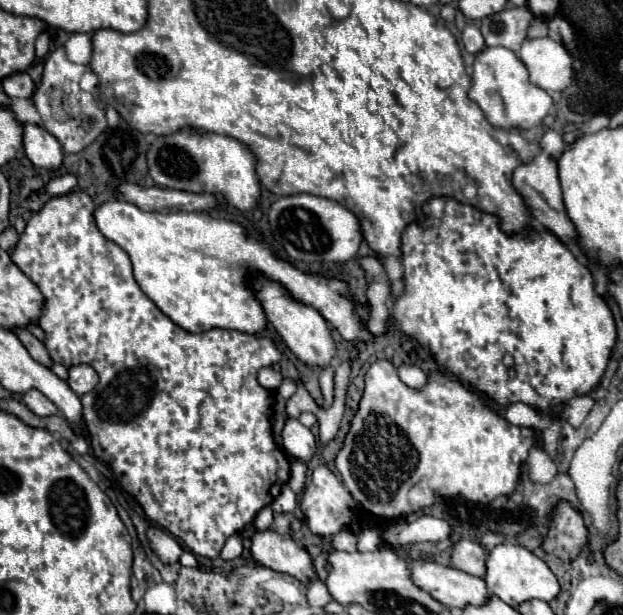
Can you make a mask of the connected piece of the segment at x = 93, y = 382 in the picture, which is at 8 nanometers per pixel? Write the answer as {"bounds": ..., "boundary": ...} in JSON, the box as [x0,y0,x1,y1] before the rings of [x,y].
{"bounds":[69,364,99,396],"boundary":[[[77,364],[69,368],[69,384],[77,396],[91,392],[97,386],[97,380],[99,380],[97,372],[87,364]]]}

